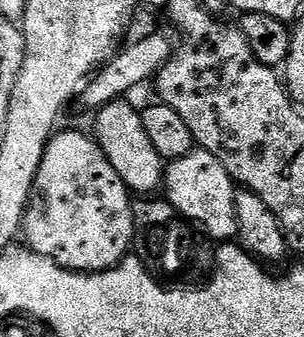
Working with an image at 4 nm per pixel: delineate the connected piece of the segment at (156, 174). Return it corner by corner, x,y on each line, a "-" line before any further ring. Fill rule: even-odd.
124,97
113,99
95,112
94,138
106,153
110,165
114,165
118,177
122,177
122,181
128,186
129,192
148,197
161,190
166,163
160,158
158,149
154,149
150,137
146,137
146,129
142,129
140,111
132,108
128,101

